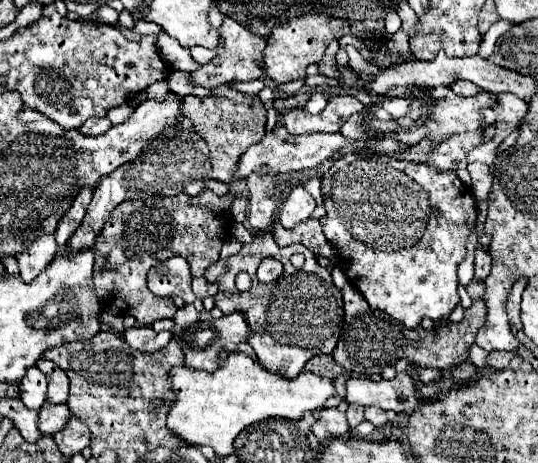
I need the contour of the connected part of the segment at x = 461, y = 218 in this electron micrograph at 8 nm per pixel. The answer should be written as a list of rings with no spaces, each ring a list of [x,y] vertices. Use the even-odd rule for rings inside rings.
[[[331,168],[323,174],[323,206],[327,214],[321,218],[321,230],[335,248],[337,234],[345,234],[345,238],[341,238],[341,262],[337,266],[345,266],[343,272],[351,284],[365,296],[371,308],[387,312],[391,318],[407,324],[409,328],[419,326],[423,318],[447,318],[459,304],[457,266],[465,258],[465,242],[477,220],[477,200],[471,190],[467,186],[425,186],[425,194],[429,194],[429,222],[425,222],[425,234],[421,234],[421,242],[413,242],[413,246],[401,246],[401,250],[393,250],[393,254],[389,254],[389,250],[369,250],[369,246],[365,246],[361,238],[353,238],[353,234],[349,234],[349,226],[337,218],[337,206],[333,206],[333,198],[329,198],[329,194],[333,194],[333,174],[337,174],[337,170]]]

